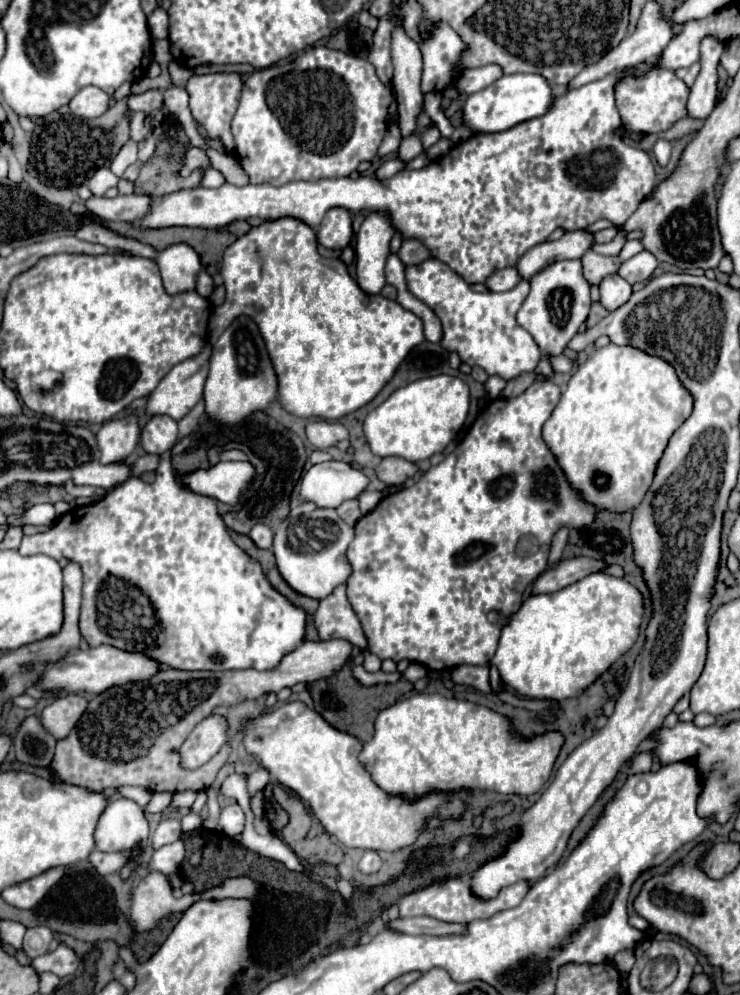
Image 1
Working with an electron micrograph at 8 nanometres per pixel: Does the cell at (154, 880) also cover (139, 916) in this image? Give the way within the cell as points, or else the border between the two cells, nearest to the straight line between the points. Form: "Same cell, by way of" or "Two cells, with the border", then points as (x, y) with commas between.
Same cell, by way of (151, 899)

